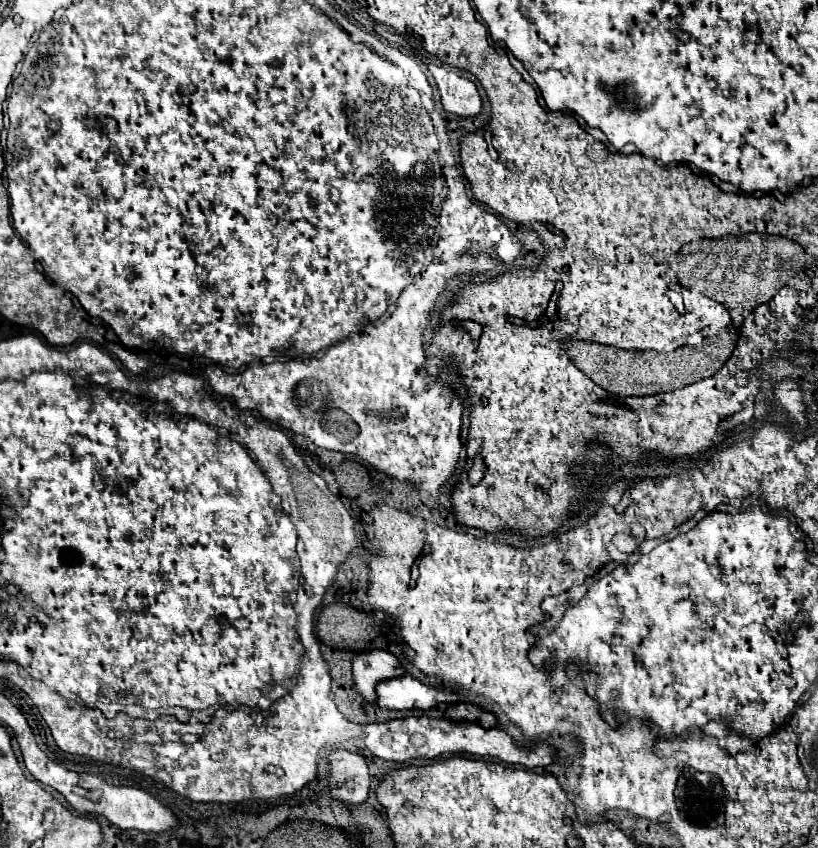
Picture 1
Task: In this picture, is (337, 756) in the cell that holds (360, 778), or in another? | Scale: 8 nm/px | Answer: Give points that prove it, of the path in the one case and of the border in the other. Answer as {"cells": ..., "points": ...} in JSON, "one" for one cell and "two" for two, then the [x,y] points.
{"cells":"one","points":[[351,761],[340,754]]}

